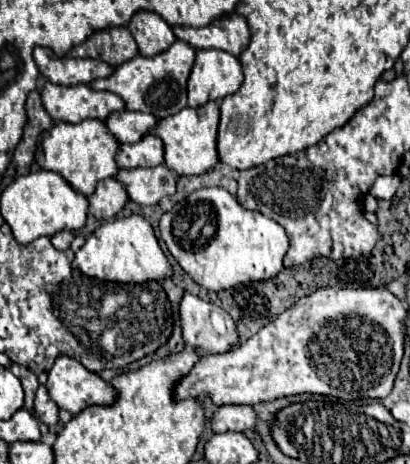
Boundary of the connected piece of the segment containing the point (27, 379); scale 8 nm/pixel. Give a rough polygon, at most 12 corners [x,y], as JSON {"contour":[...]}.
{"contour":[[20,366],[18,374],[26,402],[24,408],[32,412],[38,378],[28,368]]}

